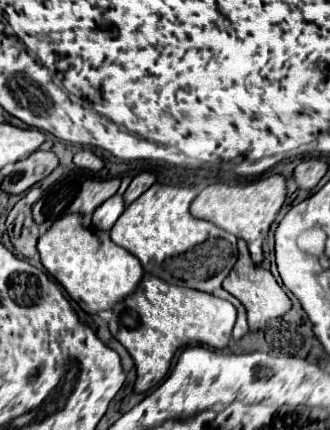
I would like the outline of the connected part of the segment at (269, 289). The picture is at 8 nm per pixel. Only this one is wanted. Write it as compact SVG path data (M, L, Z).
M244 239L238 241L238 261L234 265L234 269L230 271L230 275L224 279L222 287L234 295L248 311L248 325L250 325L250 331L258 331L262 329L270 319L274 317L280 317L284 315L286 311L290 311L292 303L288 299L288 295L284 293L284 289L276 283L274 275L258 265L254 265L254 261L250 259L250 251L248 251L248 245Z

